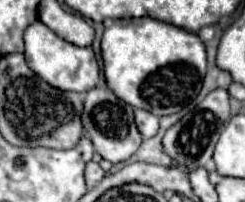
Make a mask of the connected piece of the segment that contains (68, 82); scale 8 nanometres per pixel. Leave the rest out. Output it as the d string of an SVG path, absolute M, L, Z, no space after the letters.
M38 20L24 32L24 42L26 42L26 50L24 50L26 62L50 86L54 86L58 90L72 90L72 92L88 92L98 86L100 66L98 66L96 54L90 46L86 46L86 48L74 46L74 44L62 40L60 36L56 36L50 28L46 28Z

